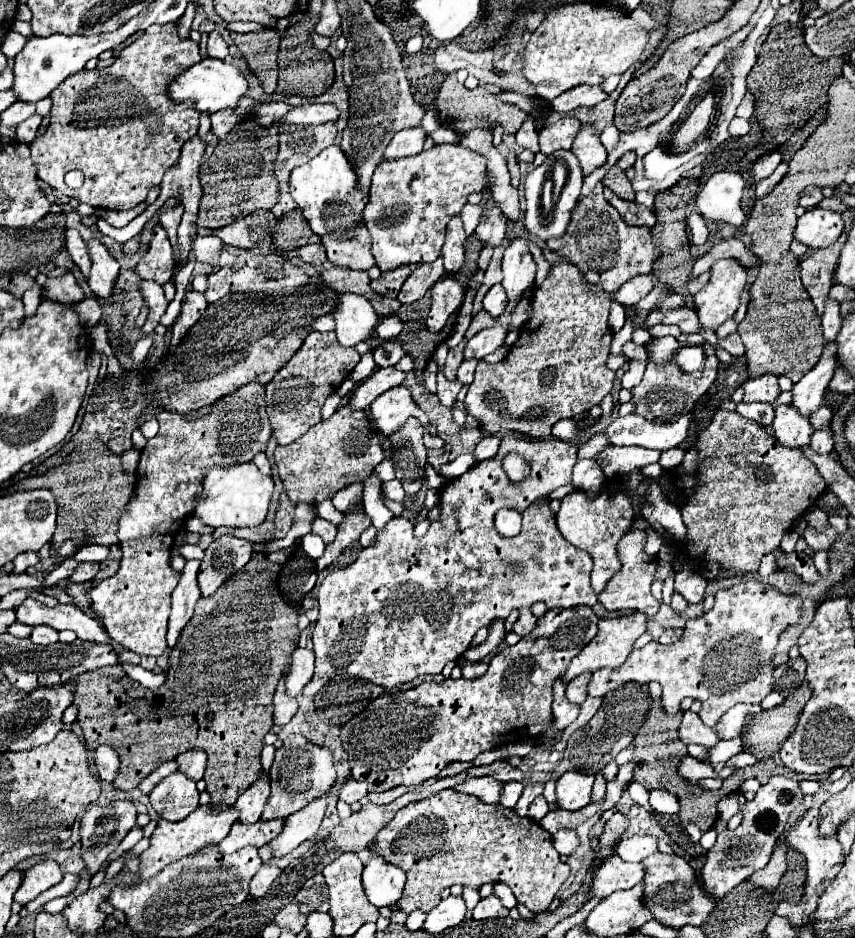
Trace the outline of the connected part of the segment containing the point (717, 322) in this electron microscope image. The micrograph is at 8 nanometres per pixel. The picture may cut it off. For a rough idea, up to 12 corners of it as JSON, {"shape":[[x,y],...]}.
{"shape":[[734,257],[710,269],[694,295],[698,323],[716,331],[736,313],[746,269]]}

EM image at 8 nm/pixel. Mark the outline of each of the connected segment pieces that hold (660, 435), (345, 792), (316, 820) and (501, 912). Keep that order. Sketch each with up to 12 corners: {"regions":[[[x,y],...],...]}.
{"regions":[[[632,413],[606,427],[610,445],[678,447],[692,415],[656,425]],[[350,779],[340,787],[338,797],[350,805],[368,791],[366,783]],[[326,793],[284,819],[268,843],[274,857],[316,835],[326,811]],[[496,895],[480,899],[472,919],[508,917]]]}

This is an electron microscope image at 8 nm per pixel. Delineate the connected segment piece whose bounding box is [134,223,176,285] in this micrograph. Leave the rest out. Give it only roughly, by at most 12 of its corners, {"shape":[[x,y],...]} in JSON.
{"shape":[[156,223],[150,245],[136,265],[140,279],[164,285],[172,279],[174,255]]}

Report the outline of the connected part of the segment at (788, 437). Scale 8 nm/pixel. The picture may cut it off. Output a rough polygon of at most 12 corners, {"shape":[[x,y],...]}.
{"shape":[[778,405],[772,431],[782,447],[808,445],[814,427]]}

